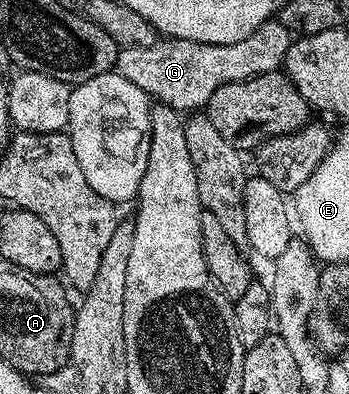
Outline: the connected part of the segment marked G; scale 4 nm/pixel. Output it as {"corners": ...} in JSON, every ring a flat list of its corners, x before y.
{"corners":[[271,19,252,31,248,39,240,39,231,45,161,38,150,47,123,47,118,52,114,69,159,104,188,113,201,110,208,99,212,99,212,91,216,91,216,87,224,87,224,83,275,72,283,64,291,42,290,30,283,27,281,21]]}

